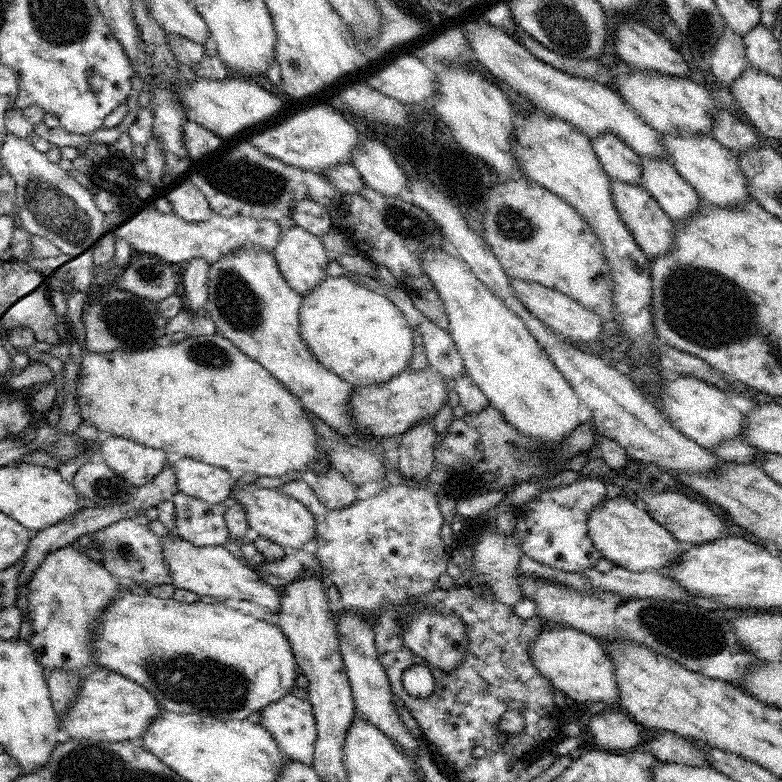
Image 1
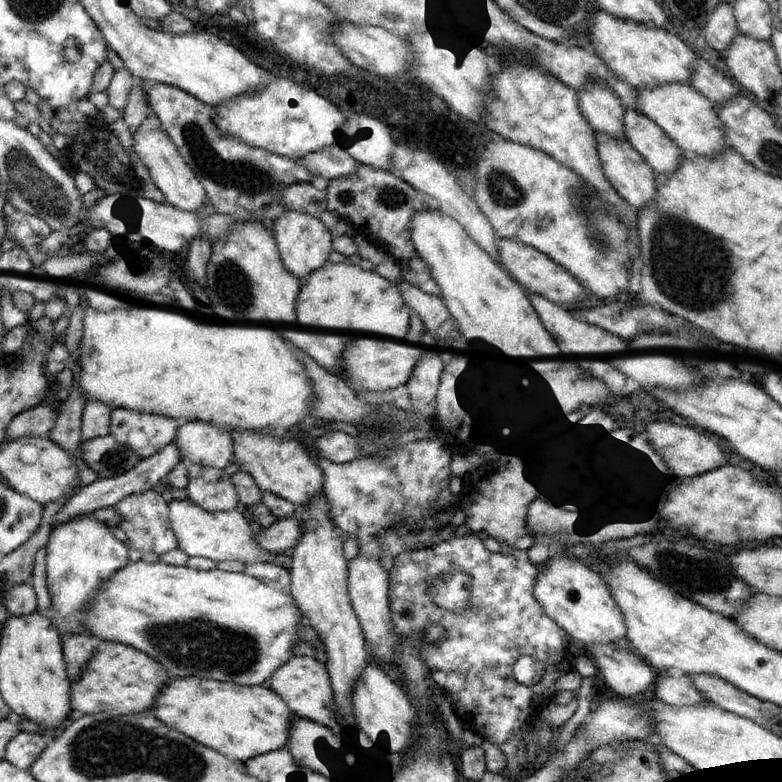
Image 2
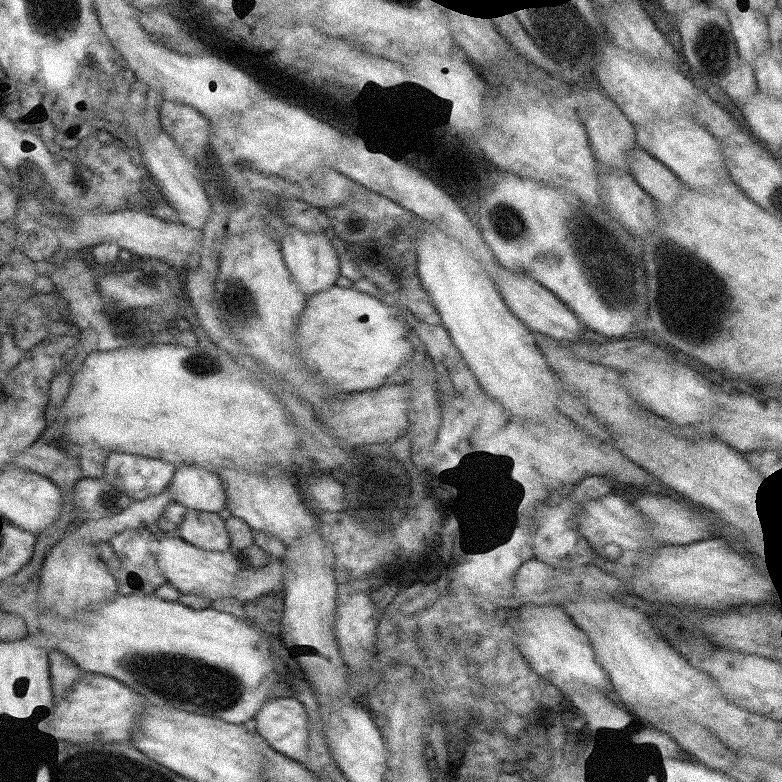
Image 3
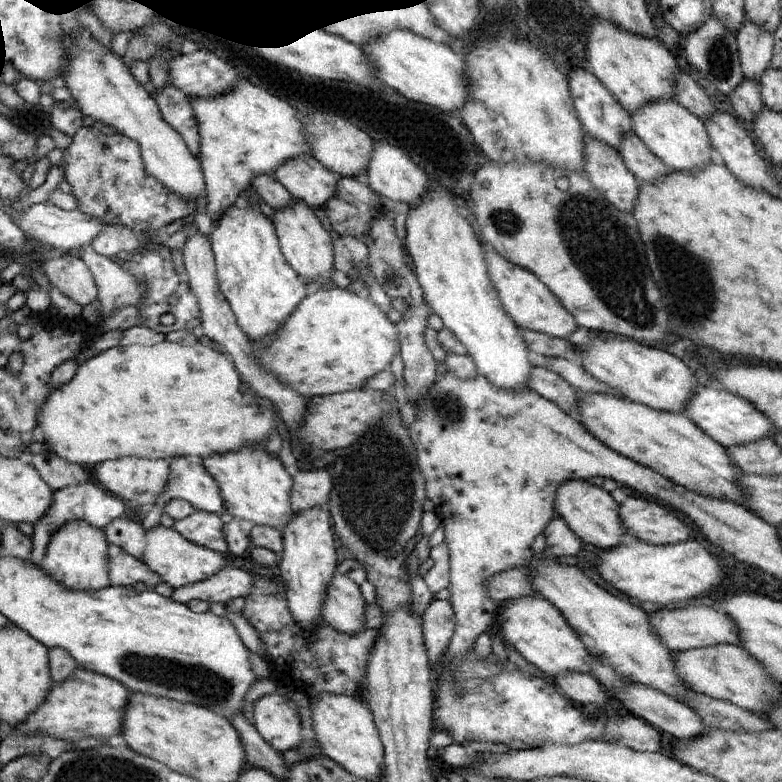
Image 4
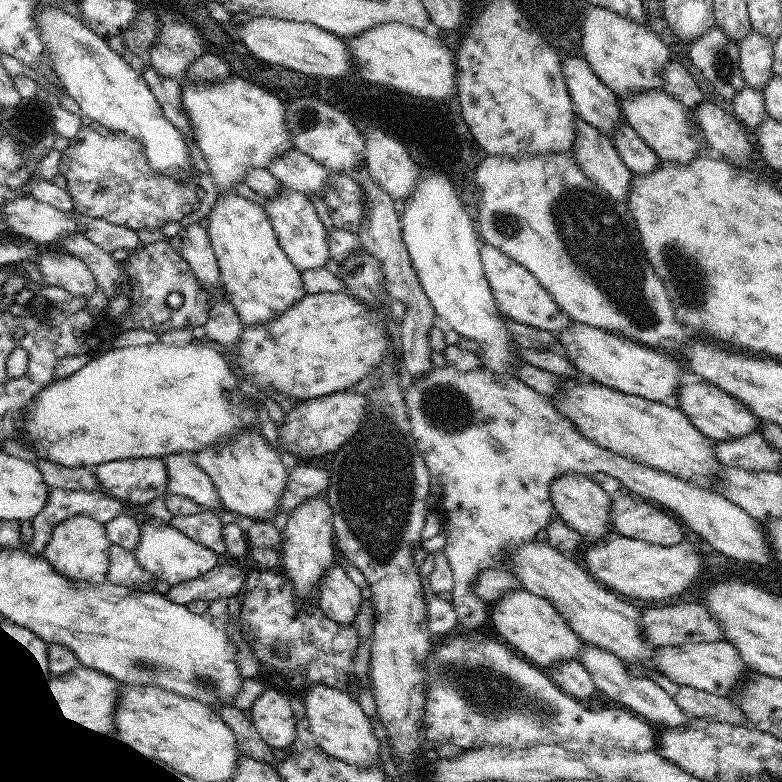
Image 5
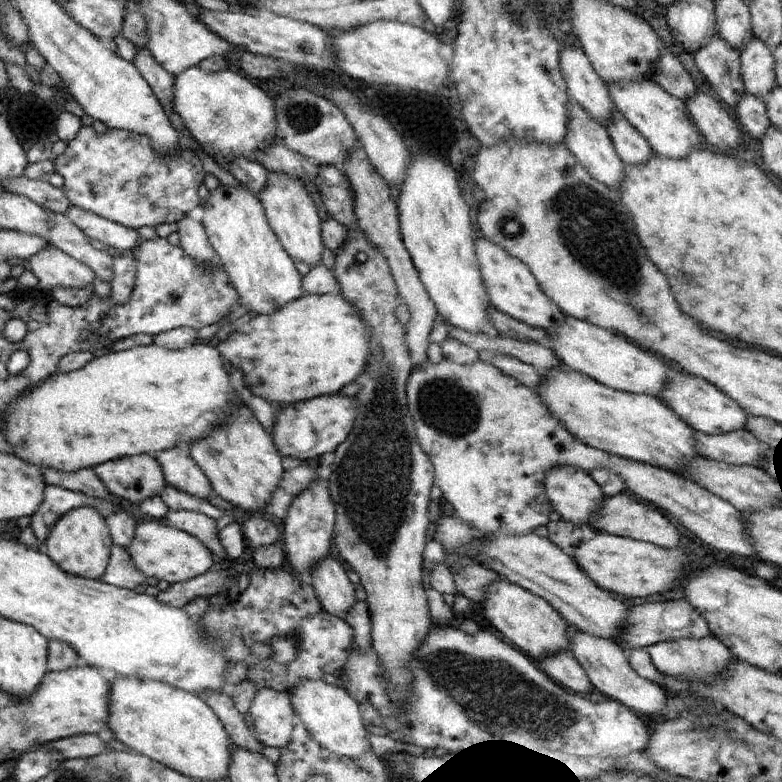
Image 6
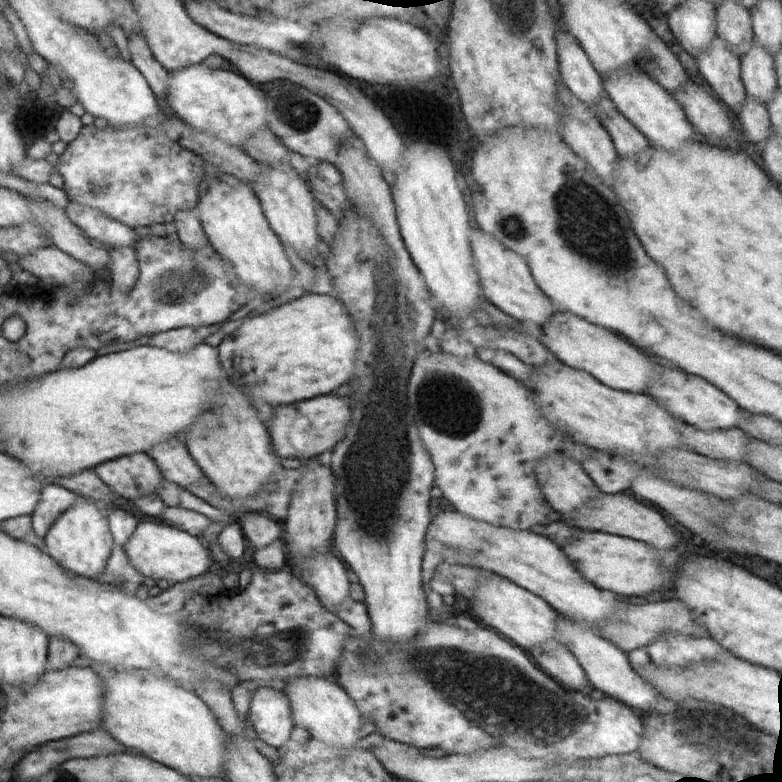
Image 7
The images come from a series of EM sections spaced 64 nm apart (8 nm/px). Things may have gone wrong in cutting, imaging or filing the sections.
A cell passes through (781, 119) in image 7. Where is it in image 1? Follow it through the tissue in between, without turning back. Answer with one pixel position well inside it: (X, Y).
(762, 54)

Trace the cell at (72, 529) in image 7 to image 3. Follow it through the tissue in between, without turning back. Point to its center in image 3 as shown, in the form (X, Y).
(72, 578)

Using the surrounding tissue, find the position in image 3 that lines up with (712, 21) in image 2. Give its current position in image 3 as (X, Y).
(729, 69)

